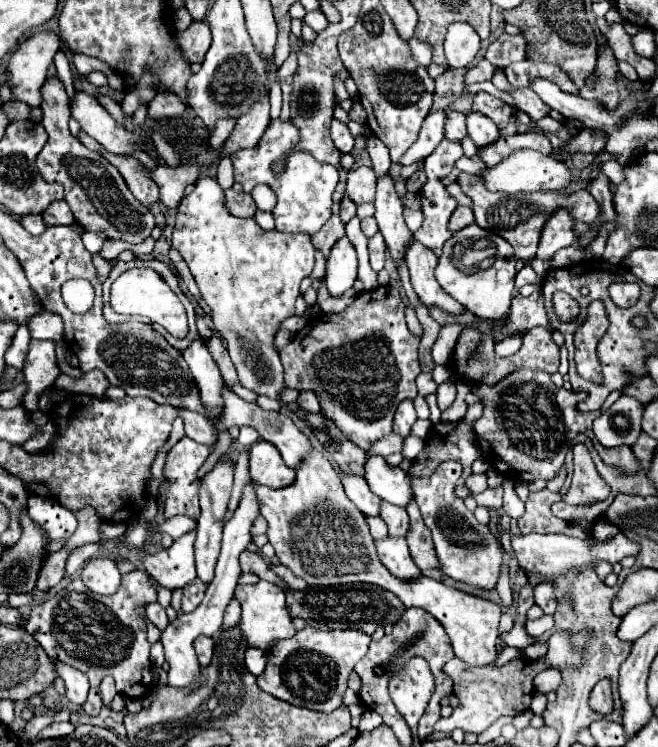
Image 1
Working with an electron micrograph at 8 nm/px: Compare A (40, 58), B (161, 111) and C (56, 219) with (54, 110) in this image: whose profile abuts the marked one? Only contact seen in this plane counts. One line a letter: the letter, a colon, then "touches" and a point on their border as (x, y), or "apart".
A: touches (40, 93)
B: apart
C: touches (70, 209)

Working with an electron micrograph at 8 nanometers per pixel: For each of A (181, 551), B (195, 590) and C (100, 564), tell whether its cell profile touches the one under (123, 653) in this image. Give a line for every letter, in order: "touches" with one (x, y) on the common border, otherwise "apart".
A: touches (150, 575)
B: apart
C: touches (98, 593)

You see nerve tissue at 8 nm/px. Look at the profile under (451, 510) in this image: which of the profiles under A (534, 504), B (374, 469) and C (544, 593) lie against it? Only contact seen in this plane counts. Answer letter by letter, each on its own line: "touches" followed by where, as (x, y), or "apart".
A: apart
B: touches (413, 488)
C: apart

